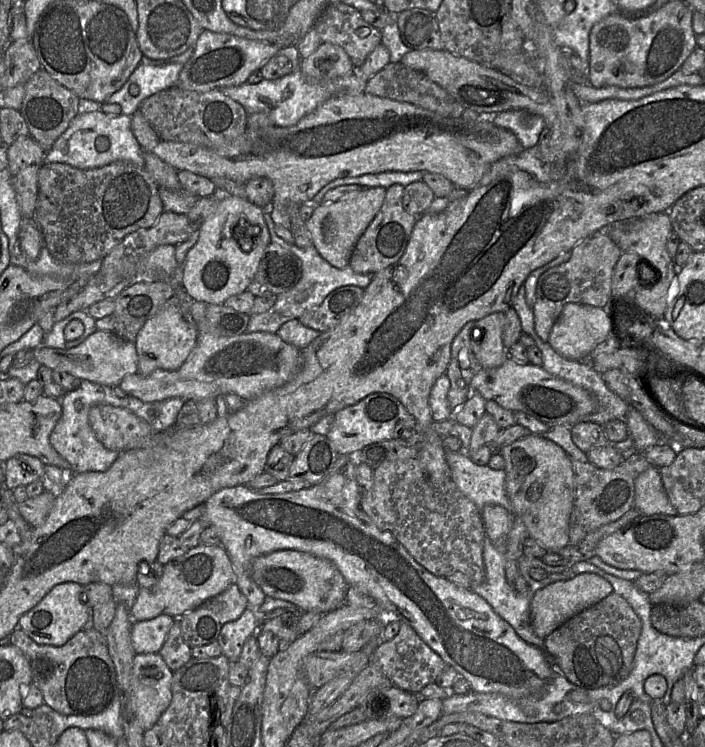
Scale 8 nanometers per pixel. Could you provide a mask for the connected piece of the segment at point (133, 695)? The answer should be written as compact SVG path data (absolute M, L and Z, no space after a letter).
M159 653L137 654L133 659L130 684L123 696L123 709L133 714L136 721L146 731L152 728L172 700L173 672Z

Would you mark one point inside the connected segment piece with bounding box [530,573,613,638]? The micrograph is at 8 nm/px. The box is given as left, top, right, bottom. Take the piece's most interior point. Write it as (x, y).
(550, 606)

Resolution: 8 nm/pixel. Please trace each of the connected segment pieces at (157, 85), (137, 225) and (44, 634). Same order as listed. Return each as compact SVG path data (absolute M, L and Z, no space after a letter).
M140 63L130 75L126 83L105 103L118 104L123 115L133 115L141 102L147 97L169 87L175 86L179 79L183 64L171 63L151 66Z
M123 160L93 169L51 163L42 164L38 171L38 200L34 223L39 227L52 257L62 263L90 263L103 259L128 234L153 226L164 211L159 186L144 166Z
M66 582L52 588L30 611L20 617L20 628L34 642L40 645L62 646L77 632L83 629L90 615L90 608L81 601L83 586Z

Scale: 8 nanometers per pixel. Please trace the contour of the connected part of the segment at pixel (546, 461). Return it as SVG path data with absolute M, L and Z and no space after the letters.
M533 433L500 447L497 452L504 459L505 489L515 515L525 524L529 537L540 543L547 552L558 553L569 542L569 520L575 495L572 459L558 444L542 434Z

